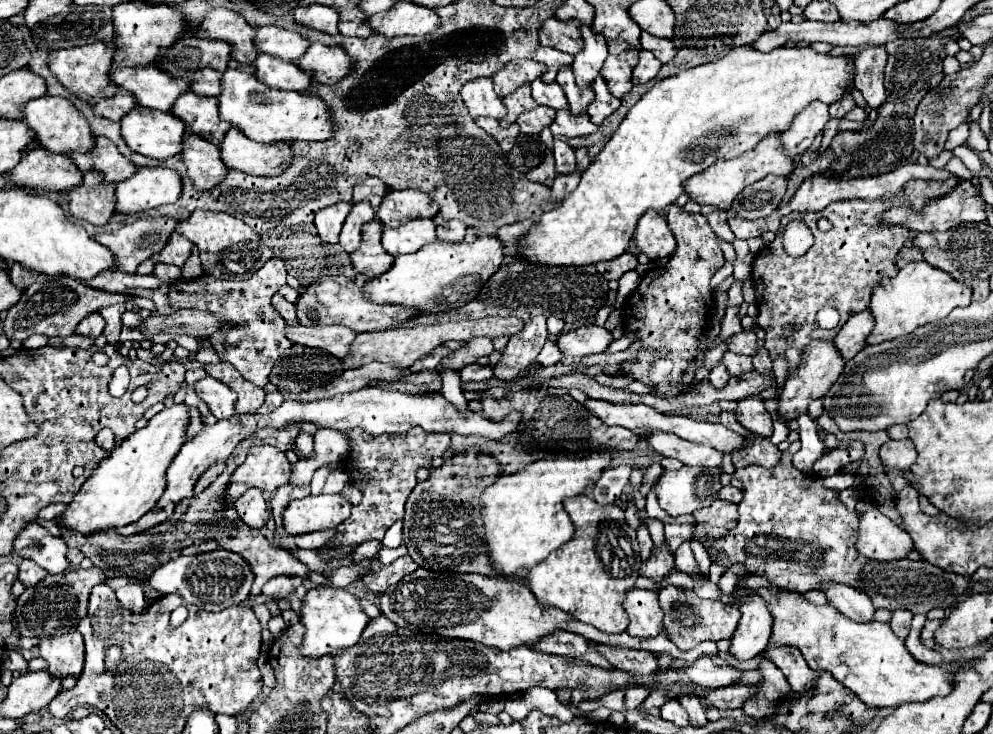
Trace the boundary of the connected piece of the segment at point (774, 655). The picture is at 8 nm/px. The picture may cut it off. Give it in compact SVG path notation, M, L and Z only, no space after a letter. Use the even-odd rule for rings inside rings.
M769 644L763 652L763 656L767 660L771 660L787 678L787 682L791 684L791 688L795 692L803 692L805 688L815 684L817 672L813 672L807 664L805 658L801 656L799 648L795 646L773 646Z

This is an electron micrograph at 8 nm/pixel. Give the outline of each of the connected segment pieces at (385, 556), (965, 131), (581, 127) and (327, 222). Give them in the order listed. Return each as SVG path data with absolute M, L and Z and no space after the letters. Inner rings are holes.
M401 544L399 548L381 548L379 550L379 560L383 562L383 564L391 564L393 560L397 560L399 556L405 556L407 554L407 548Z
M963 122L961 126L957 126L953 132L949 132L949 138L947 138L947 144L945 144L945 150L953 150L957 146L961 146L969 136L969 124Z
M557 110L557 116L549 128L555 136L585 136L597 132L597 126L589 120L587 114L573 116L569 110Z
M337 202L333 206L321 208L315 214L315 226L317 226L317 234L321 236L321 240L331 242L331 244L337 242L341 226L343 226L349 210L351 210L349 202Z

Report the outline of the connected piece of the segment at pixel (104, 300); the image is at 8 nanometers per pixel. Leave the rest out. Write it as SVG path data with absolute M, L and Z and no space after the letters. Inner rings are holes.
M55 276L55 278L47 278L43 284L31 284L29 288L23 290L19 302L7 310L3 330L9 340L27 340L33 334L45 334L45 336L59 334L61 338L65 338L75 332L77 324L85 316L99 312L103 306L111 306L117 302L125 304L131 300L135 300L135 296L131 294L111 294L105 290L91 288L67 276Z

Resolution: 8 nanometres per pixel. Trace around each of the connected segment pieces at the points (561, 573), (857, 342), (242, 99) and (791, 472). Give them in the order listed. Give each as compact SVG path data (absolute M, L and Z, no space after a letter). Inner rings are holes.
M585 494L567 498L563 502L563 508L575 526L575 536L567 544L563 544L561 548L553 550L545 562L533 566L525 576L525 584L537 596L541 606L565 610L565 612L573 614L577 620L591 624L597 630L603 630L609 634L625 632L627 616L625 616L625 610L621 606L621 596L629 588L635 586L635 580L639 576L639 566L641 566L635 530L625 522L625 512L619 506L601 506Z
M863 310L861 314L853 314L845 326L841 328L841 332L835 336L835 344L837 344L837 350L843 354L845 360L851 360L867 342L867 336L871 334L875 326L875 320L873 320L873 314L869 310Z
M227 70L221 78L219 114L231 126L239 128L255 142L293 142L293 140L327 140L331 136L331 118L317 96L305 96L293 90L277 90L261 84L253 74Z
M799 442L791 444L785 452L781 452L781 460L773 468L751 464L735 470L733 476L745 488L745 496L739 502L739 522L733 530L727 532L725 538L721 538L707 552L711 554L711 558L715 558L715 562L727 568L731 564L737 564L737 560L741 560L745 566L753 568L753 574L757 572L765 576L769 582L773 582L775 586L787 590L797 590L797 592L815 590L813 584L821 584L821 580L837 580L853 586L853 580L857 580L857 572L861 572L867 560L855 550L857 512L847 512L839 502L837 492L825 488L817 474L803 474L793 468L791 458L797 450L799 450Z

